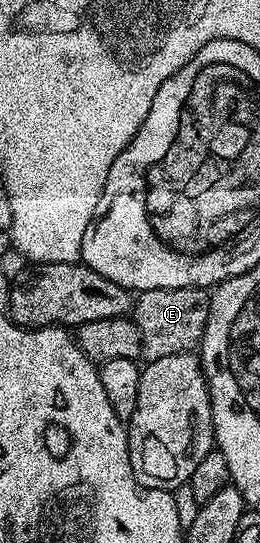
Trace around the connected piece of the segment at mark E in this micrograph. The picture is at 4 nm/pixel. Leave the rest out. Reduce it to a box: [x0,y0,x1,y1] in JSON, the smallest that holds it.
[130,287,210,360]

